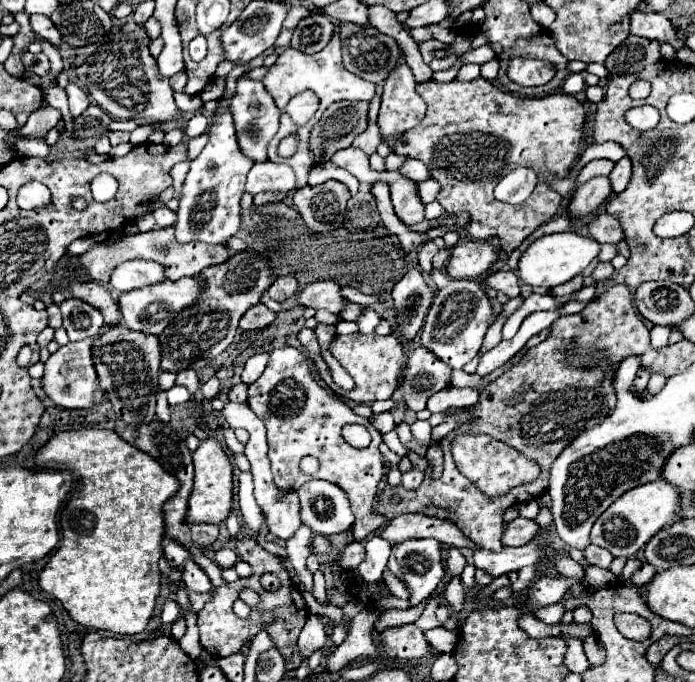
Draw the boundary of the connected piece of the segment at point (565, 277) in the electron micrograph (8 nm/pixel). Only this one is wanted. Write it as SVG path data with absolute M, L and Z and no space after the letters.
M557 233L557 235L545 235L531 243L527 251L519 259L517 275L525 285L533 287L557 287L561 283L567 283L575 275L583 273L583 269L599 255L599 243L587 237L581 237L577 233Z

